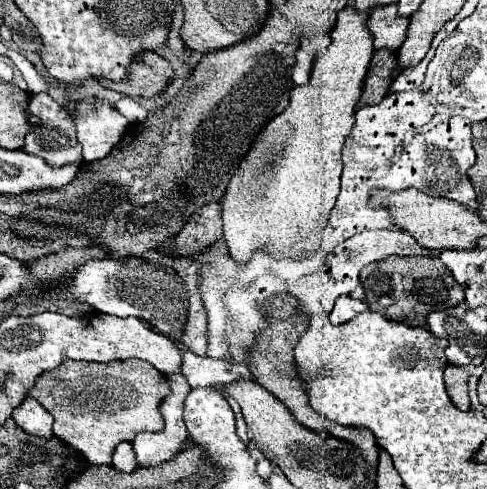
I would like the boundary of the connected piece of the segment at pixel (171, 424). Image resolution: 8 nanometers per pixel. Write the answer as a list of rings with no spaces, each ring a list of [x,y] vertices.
[[[183,374],[167,376],[171,394],[161,404],[161,412],[167,414],[165,428],[161,432],[143,432],[133,440],[139,466],[157,466],[161,462],[173,460],[187,444],[187,428],[183,422],[183,402],[191,386]]]

